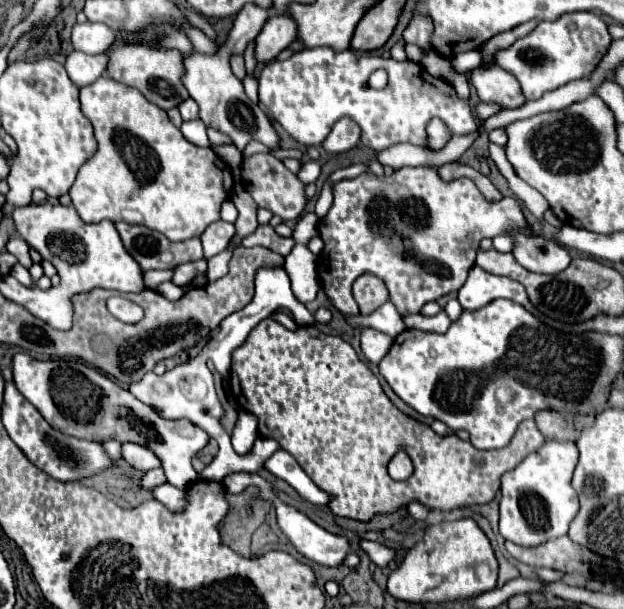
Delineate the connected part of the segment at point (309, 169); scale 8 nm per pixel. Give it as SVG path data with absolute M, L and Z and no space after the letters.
M306 162L306 164L302 164L302 168L300 168L300 172L298 172L298 178L300 178L304 184L316 182L318 176L320 176L320 164L316 164L316 162Z

